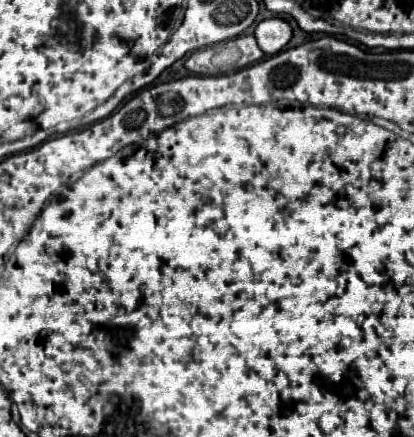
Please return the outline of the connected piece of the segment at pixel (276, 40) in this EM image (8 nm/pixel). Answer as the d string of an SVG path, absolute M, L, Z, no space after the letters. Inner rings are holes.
M279 17L265 19L257 25L255 39L257 39L257 45L261 47L261 51L265 55L275 55L289 43L291 27L287 21L279 19Z

